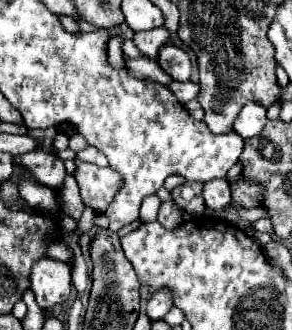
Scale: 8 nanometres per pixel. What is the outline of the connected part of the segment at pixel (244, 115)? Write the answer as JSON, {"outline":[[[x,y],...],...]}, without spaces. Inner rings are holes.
{"outline":[[[253,101],[253,103],[243,105],[243,109],[237,115],[237,121],[233,125],[233,131],[239,133],[243,139],[249,139],[249,137],[261,133],[265,123],[267,123],[267,109],[261,103]]]}

